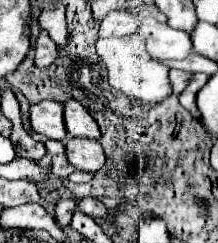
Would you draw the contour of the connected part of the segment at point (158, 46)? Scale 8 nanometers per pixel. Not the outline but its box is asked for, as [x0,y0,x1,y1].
[138,16,192,64]

